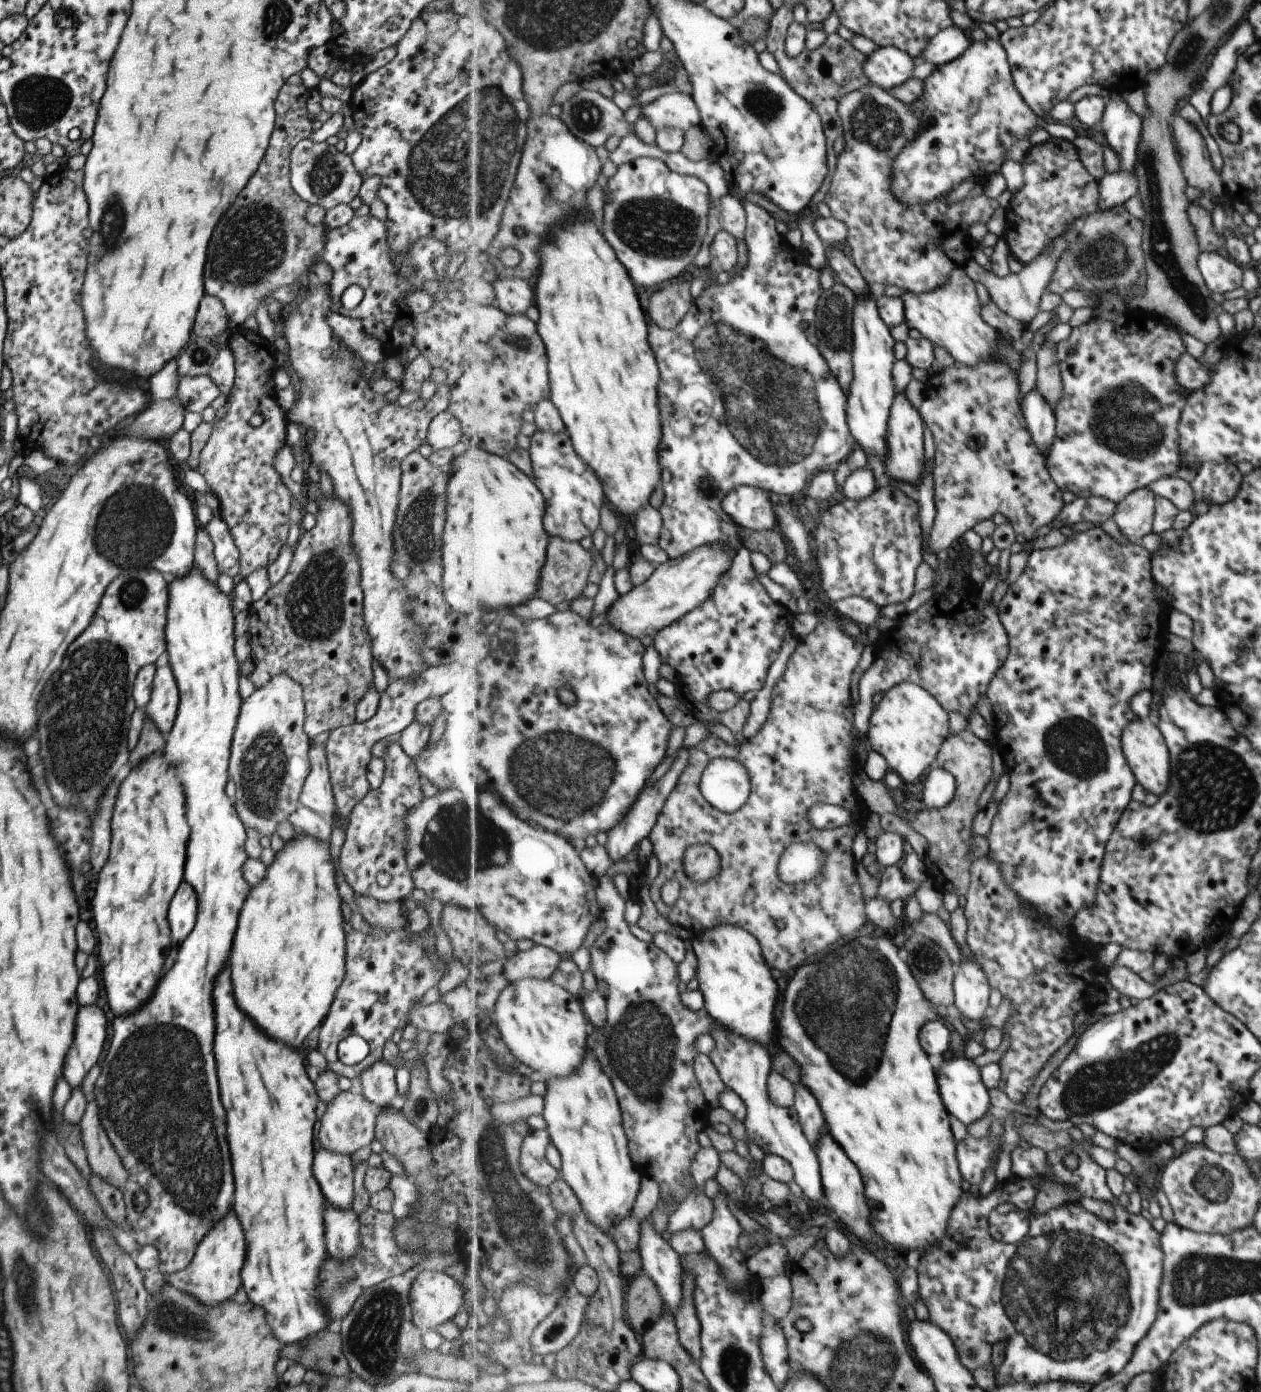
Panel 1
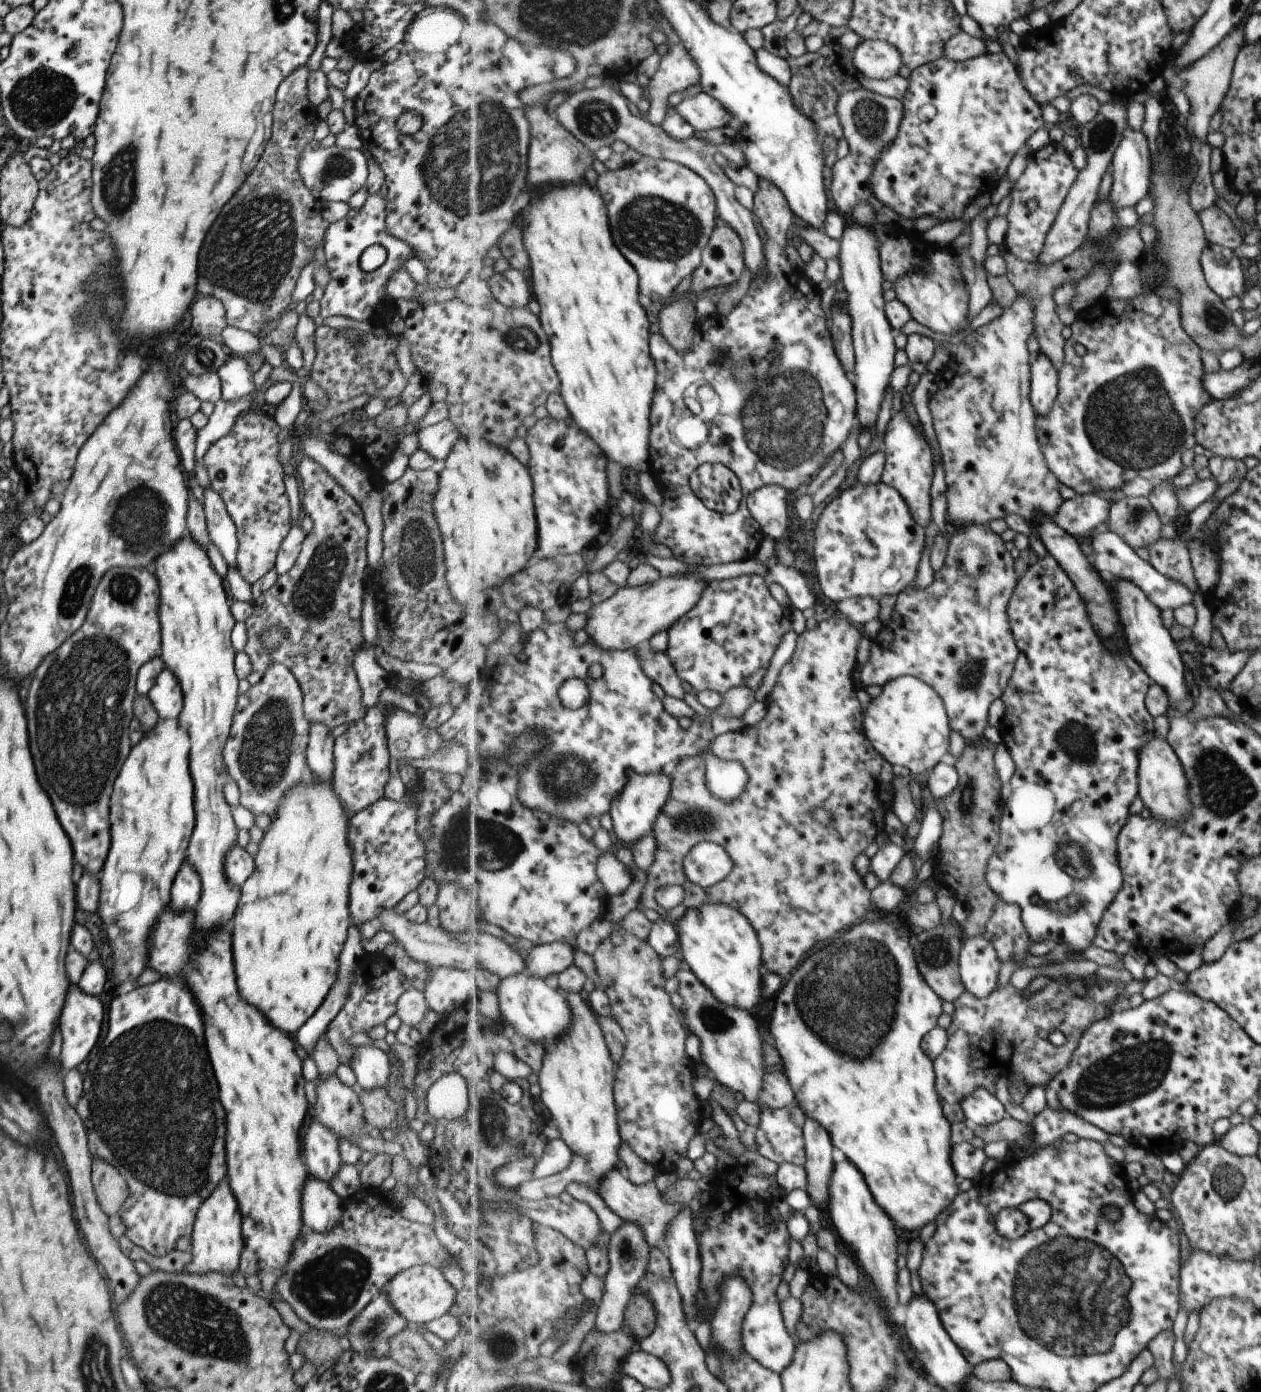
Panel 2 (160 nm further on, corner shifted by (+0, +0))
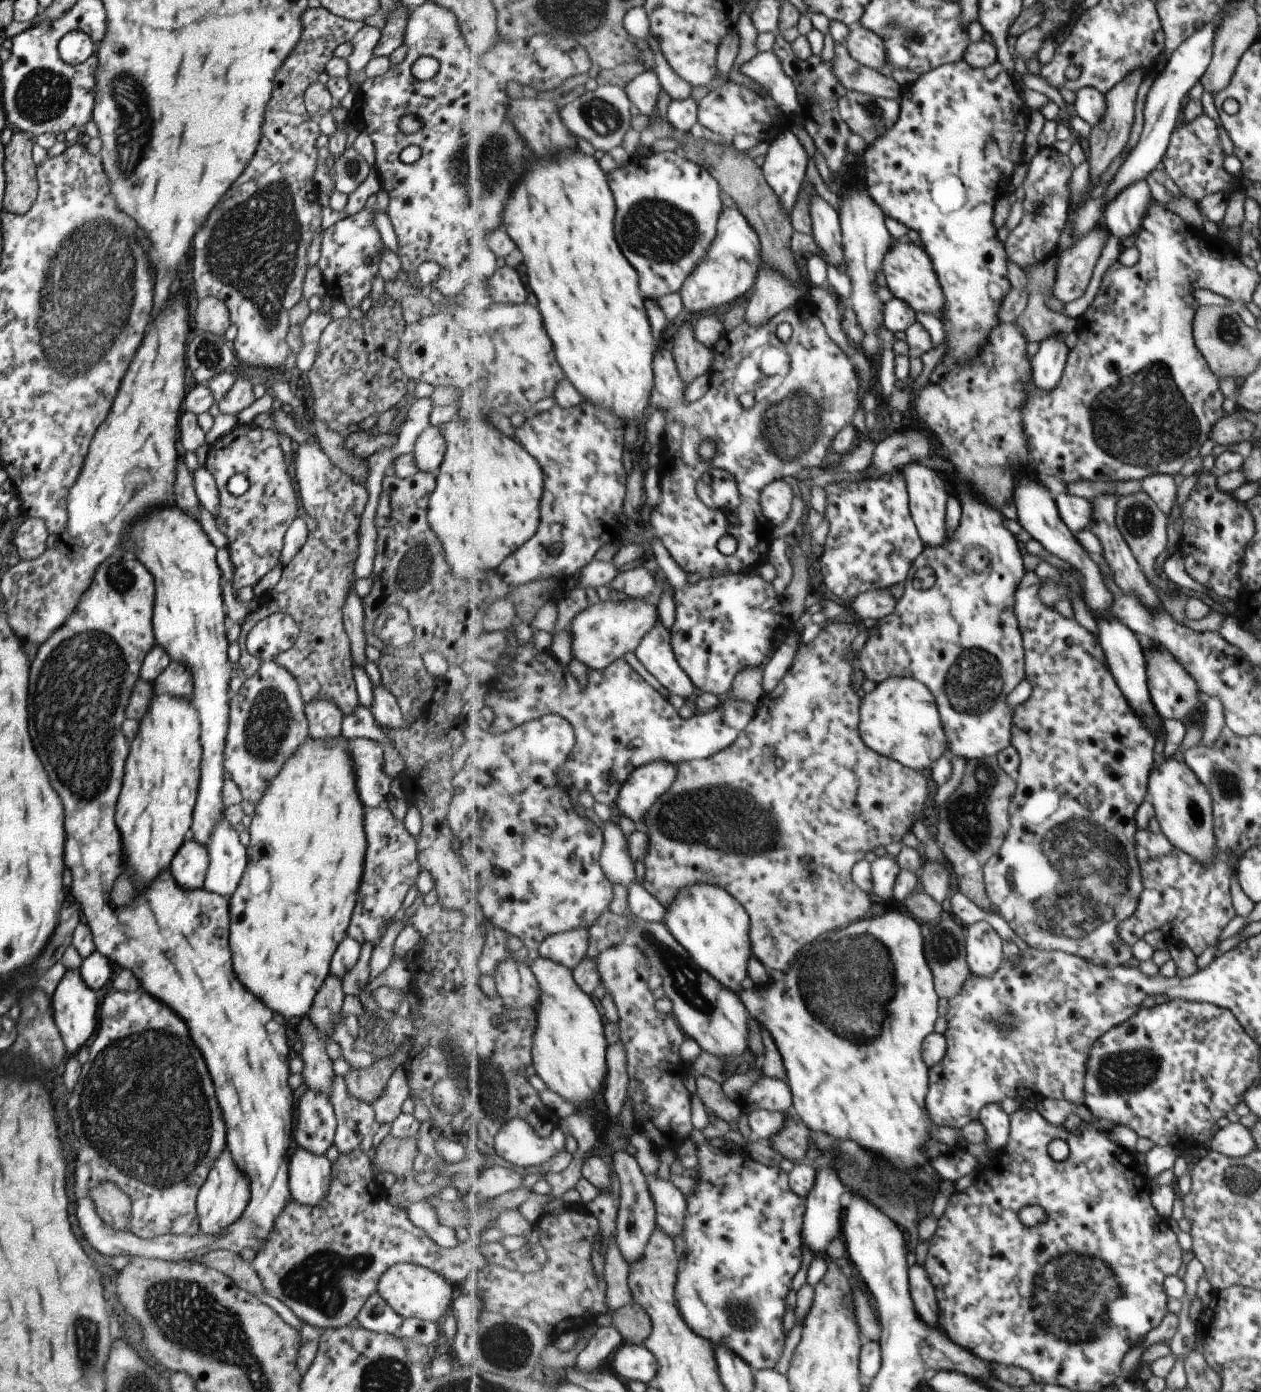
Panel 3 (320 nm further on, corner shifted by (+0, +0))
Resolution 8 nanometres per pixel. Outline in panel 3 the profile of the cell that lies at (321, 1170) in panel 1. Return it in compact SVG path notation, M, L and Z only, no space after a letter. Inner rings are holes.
M307 1089L297 1100L293 1138L297 1146L314 1155L323 1155L332 1144L336 1120L328 1096Z

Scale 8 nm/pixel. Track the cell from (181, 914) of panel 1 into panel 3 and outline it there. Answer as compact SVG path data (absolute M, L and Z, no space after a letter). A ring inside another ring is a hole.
M189 836L180 846L169 866L171 874L177 886L185 890L201 888L208 863L206 848Z

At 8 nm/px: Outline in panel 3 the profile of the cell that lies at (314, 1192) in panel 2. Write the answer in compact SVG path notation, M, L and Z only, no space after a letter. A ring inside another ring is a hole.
M297 1147L289 1156L288 1168L288 1189L291 1198L299 1204L315 1206L324 1196L330 1181L330 1162L323 1155L314 1155L312 1152Z

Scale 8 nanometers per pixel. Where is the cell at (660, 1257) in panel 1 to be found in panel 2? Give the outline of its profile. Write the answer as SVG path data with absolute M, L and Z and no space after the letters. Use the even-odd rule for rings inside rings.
M617 1169L604 1176L598 1192L602 1196L602 1200L609 1205L609 1208L618 1214L620 1221L633 1221L641 1226L651 1248L666 1249L665 1235L668 1224L677 1216L683 1206L676 1203L673 1205L665 1204L661 1200L661 1193L659 1193L659 1188L657 1188L653 1178L644 1185L635 1185L629 1178L623 1176L623 1172L619 1172Z

